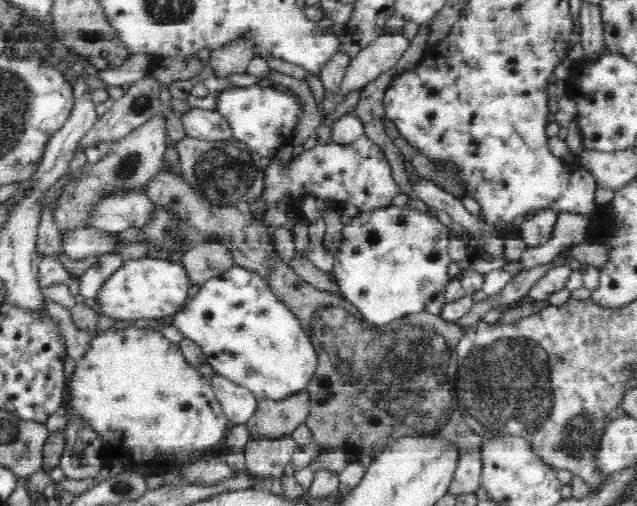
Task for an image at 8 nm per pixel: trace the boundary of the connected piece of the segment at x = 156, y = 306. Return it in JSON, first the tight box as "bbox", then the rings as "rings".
{"bbox":[94,255,190,325],"rings":[[[153,255],[126,260],[120,269],[99,287],[98,294],[94,298],[100,305],[97,315],[106,317],[109,325],[115,321],[168,318],[184,307],[190,288],[184,268],[172,257],[162,258],[160,255]]]}

